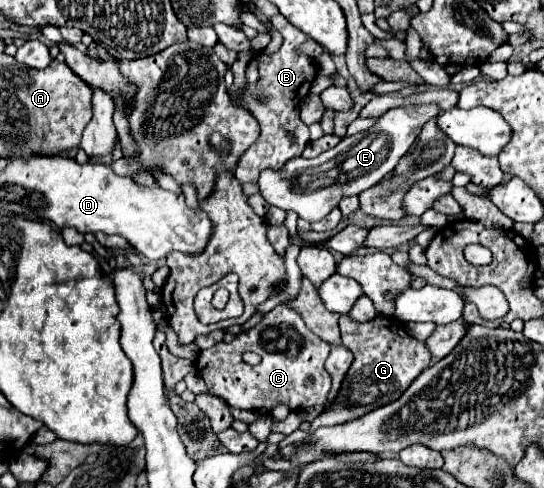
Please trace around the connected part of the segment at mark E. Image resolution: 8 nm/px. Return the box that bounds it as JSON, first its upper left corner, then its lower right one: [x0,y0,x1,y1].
[257,103,441,223]

